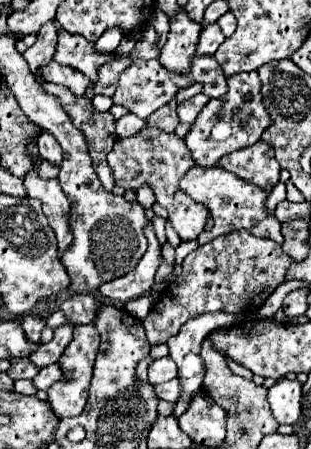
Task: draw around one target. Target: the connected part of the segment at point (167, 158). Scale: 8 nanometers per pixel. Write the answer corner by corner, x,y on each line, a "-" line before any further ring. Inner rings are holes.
145,127
133,137
117,139
115,147
107,153
107,161
113,169
115,183
119,183
123,189
137,189
139,185
149,183
155,191
157,203
161,203
169,211
169,221
179,237
183,241
197,239
197,235
205,227
209,211
205,211
201,203
193,203
193,199
179,191
179,179
193,167
193,159
189,159
189,149
185,147
183,139
155,127

